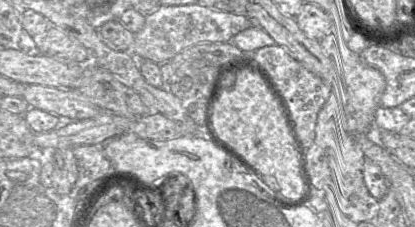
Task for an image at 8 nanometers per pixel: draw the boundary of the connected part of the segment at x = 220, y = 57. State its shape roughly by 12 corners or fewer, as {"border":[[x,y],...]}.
{"border":[[232,42],[188,47],[160,66],[162,88],[210,128],[230,72],[256,67]]}

